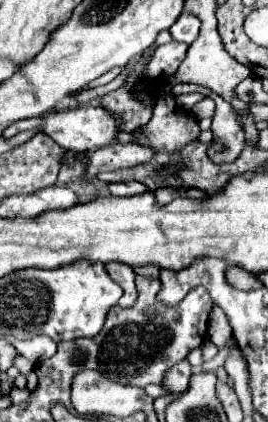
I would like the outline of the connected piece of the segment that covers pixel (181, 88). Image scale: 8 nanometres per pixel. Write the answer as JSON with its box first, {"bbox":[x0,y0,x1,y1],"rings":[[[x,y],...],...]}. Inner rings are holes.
{"bbox":[171,84,245,164],"rings":[[[175,84],[171,90],[175,96],[185,94],[185,92],[203,92],[205,96],[213,98],[217,108],[213,116],[213,144],[207,150],[209,160],[215,164],[229,164],[235,162],[243,150],[245,144],[245,134],[241,130],[241,124],[237,122],[237,114],[229,102],[225,102],[221,96],[211,92],[209,88],[197,86],[197,84]]]}

